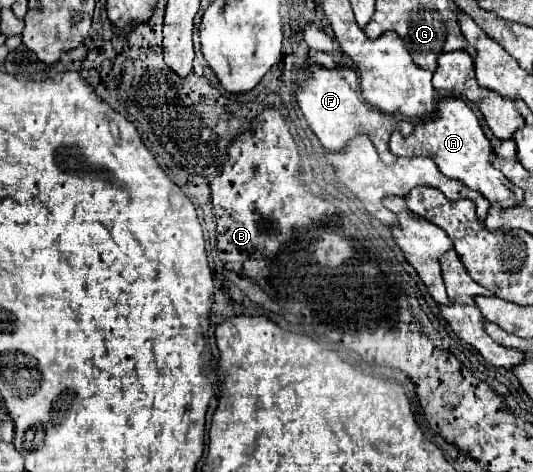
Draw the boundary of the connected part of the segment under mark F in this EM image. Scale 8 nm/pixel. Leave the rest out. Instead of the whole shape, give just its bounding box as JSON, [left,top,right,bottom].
[296,64,412,164]

